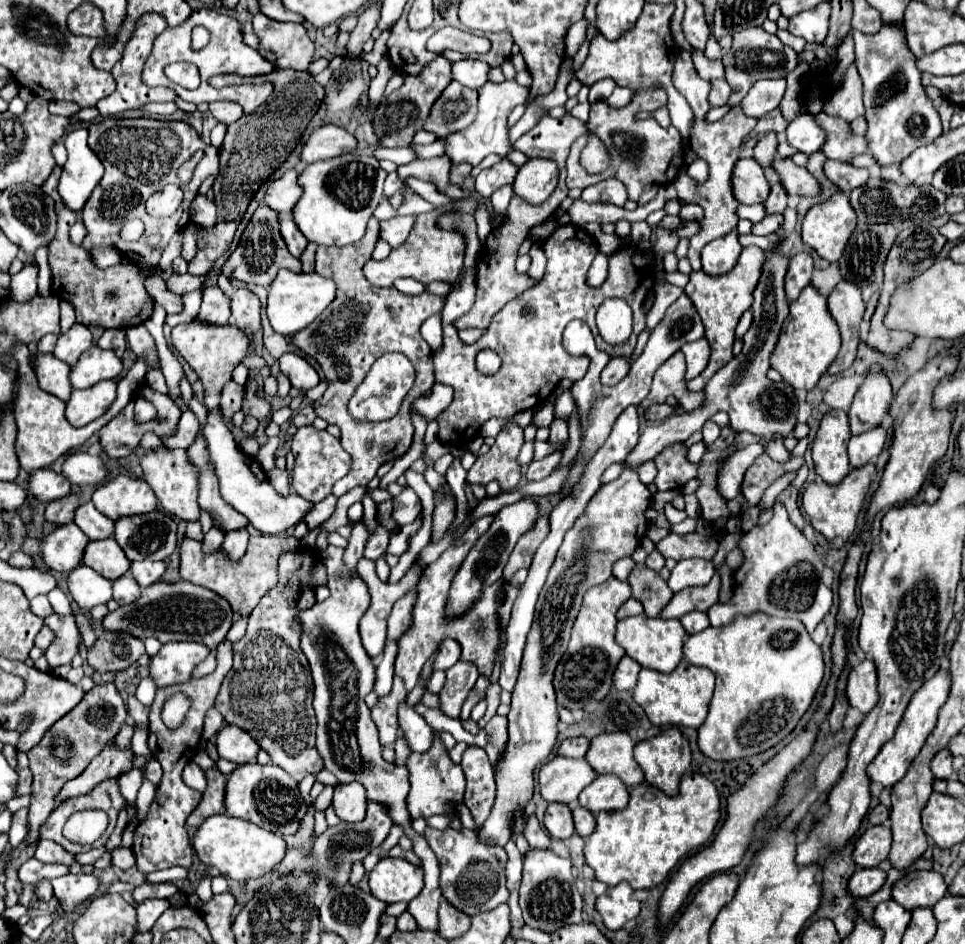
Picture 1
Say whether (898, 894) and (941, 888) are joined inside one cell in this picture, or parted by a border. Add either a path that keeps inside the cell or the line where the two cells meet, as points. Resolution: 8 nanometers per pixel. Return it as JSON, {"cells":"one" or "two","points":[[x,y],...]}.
{"cells":"one","points":[[911,886]]}

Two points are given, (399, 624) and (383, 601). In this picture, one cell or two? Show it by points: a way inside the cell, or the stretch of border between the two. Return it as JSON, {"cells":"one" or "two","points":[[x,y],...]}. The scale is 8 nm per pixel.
{"cells":"two","points":[[389,641],[387,639],[388,620],[393,605],[399,599],[402,599],[402,596],[404,596],[404,594],[407,594],[412,588],[416,588]]}

